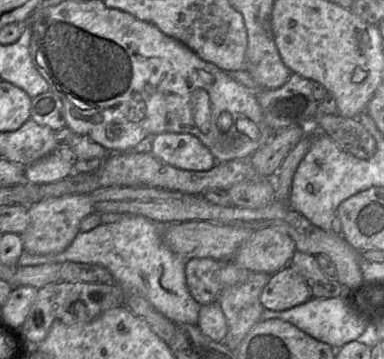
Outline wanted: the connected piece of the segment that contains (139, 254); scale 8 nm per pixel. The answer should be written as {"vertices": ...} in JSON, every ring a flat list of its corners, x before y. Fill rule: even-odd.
{"vertices":[[124,214,116,221,100,224,90,231,80,231,72,243,62,252,55,255,35,255,23,250,20,255,18,266,35,266,46,263,64,263,67,261,75,263,97,264,108,269,121,289,128,294,138,293,145,297,153,307,171,320,174,324,196,325,198,322,201,305,191,296,185,276,186,259,170,251,162,241,162,228,167,224,160,224,144,216,136,214]]}

